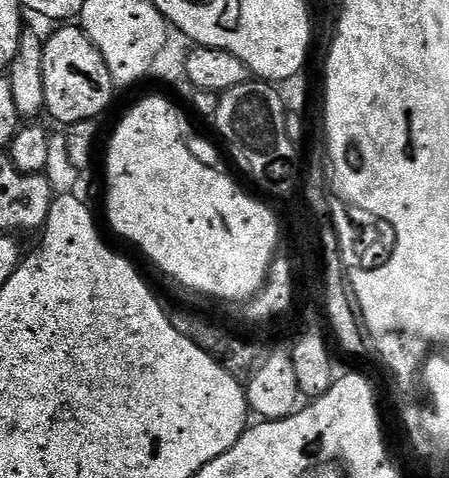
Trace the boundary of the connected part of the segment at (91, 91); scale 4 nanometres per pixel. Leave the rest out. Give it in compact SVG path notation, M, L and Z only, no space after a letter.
M66 23L49 38L45 38L44 51L44 99L45 112L51 113L62 127L81 121L101 118L101 113L110 105L116 86L104 63L104 55L88 39L88 35L77 24Z

